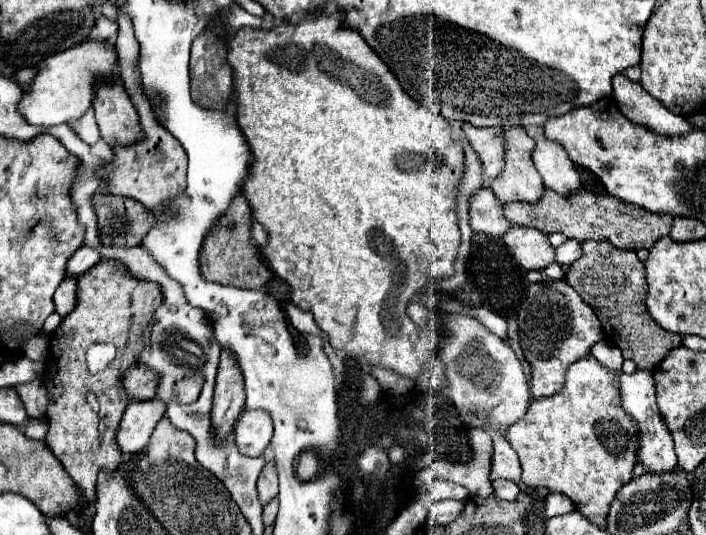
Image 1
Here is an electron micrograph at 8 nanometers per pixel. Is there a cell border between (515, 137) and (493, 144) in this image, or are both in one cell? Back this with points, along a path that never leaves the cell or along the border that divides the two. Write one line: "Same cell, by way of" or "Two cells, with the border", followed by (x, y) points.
Two cells, with the border (489, 181), (491, 179), (497, 178), (503, 172), (506, 155), (506, 143), (505, 139), (503, 139), (503, 131), (505, 131), (505, 127)

